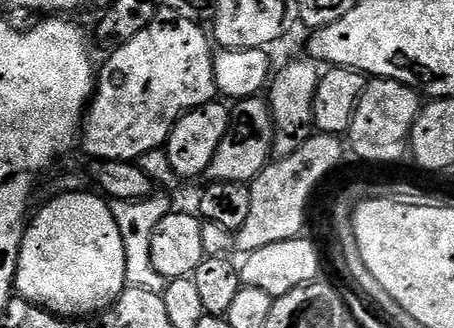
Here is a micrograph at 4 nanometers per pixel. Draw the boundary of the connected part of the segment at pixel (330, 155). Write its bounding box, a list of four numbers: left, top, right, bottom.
[234,134,340,254]

